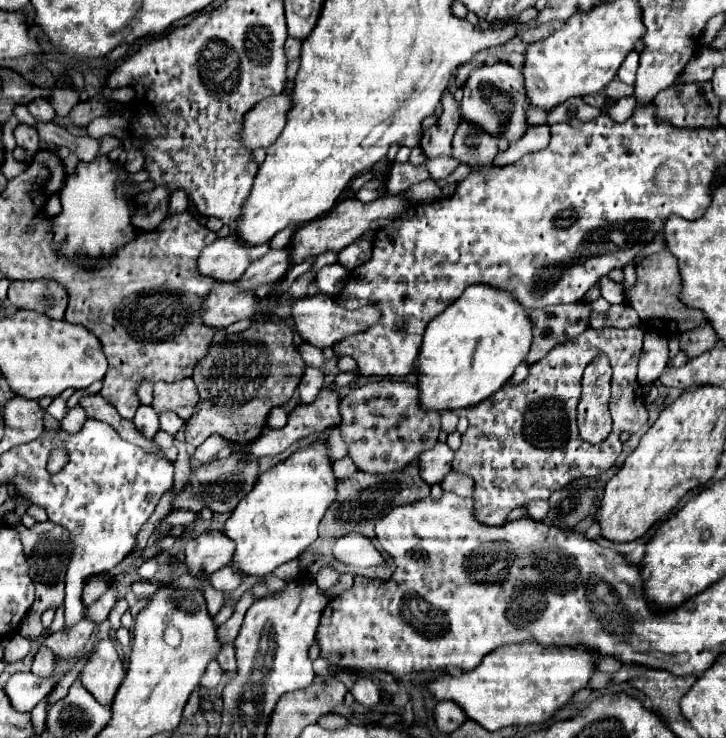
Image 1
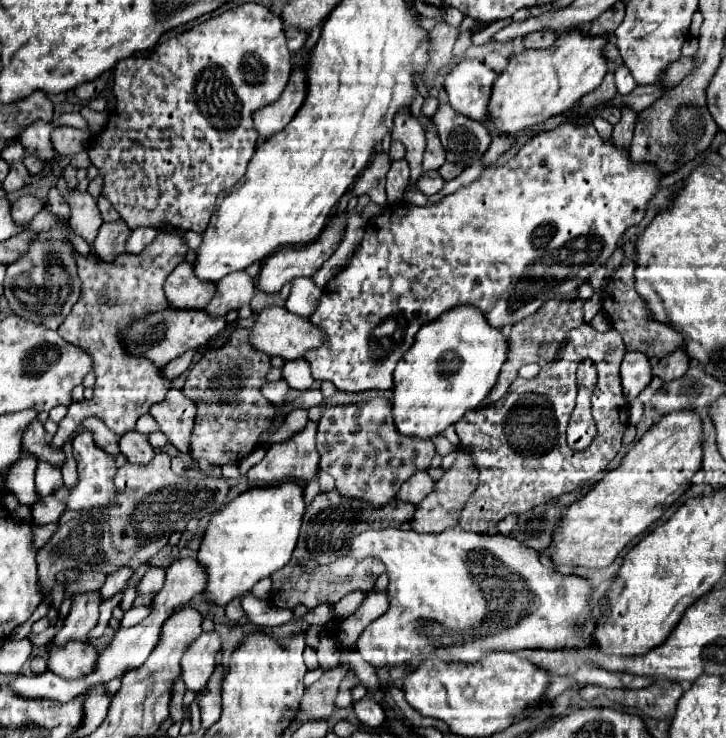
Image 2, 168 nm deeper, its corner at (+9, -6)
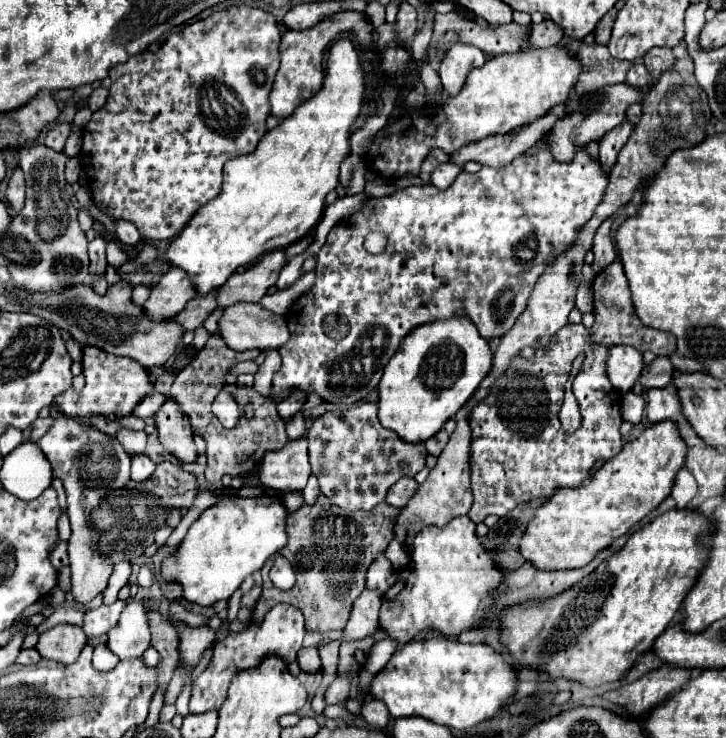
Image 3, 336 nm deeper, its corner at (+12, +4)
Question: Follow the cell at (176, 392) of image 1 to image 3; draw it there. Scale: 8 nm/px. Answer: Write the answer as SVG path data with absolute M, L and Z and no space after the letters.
M168 399L160 411L154 417L158 433L160 433L160 443L164 447L164 451L178 459L180 463L196 463L198 451L196 445L192 441L192 429L188 425L188 419L184 417L184 413L180 413L178 405Z

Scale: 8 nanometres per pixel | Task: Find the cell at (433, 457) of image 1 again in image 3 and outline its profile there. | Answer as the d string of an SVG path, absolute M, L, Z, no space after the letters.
M404 477L404 481L398 481L396 485L392 485L392 489L386 495L386 503L402 509L410 501L410 497L416 493L416 489L418 489L416 481L412 477Z

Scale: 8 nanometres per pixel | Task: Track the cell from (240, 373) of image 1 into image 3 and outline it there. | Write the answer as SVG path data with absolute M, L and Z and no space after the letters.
M214 335L208 339L206 347L198 353L198 357L188 363L174 379L172 383L172 393L170 397L176 399L180 405L180 411L190 419L192 431L204 437L208 445L208 467L206 467L206 479L212 483L218 483L224 475L230 477L252 477L258 475L260 463L268 451L282 449L288 443L288 435L284 431L284 421L276 411L258 411L254 417L242 417L234 429L224 429L216 415L210 411L210 403L214 401L216 393L224 389L224 375L228 373L228 367L240 361L250 361L258 357L258 349L252 351L232 351L224 345L222 337Z

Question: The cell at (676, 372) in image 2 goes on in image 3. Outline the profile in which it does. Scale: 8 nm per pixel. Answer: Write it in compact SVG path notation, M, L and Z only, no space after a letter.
M656 357L650 365L642 369L640 385L646 389L660 389L668 387L672 381L672 363L668 357Z

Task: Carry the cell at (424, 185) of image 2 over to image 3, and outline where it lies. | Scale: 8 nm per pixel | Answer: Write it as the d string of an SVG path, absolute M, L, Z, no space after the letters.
M444 163L432 173L432 185L436 185L438 189L448 189L448 185L452 185L460 173L462 169L458 165Z

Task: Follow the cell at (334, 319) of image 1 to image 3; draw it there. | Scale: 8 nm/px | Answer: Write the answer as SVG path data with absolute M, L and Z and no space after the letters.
M240 303L224 309L220 321L218 321L220 337L224 343L234 351L246 351L246 349L278 349L288 341L288 327L284 325L282 315L274 315L272 311L262 309L258 303Z

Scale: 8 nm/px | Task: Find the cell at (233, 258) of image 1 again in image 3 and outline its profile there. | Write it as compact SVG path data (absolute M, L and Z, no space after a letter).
M170 269L160 277L160 283L152 287L142 311L150 317L150 321L168 321L176 317L192 297L196 297L196 293L192 293L188 275L182 269Z

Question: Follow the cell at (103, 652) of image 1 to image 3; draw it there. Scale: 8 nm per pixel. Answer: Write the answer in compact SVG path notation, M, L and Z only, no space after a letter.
M56 625L40 635L36 651L46 659L70 665L78 659L80 651L86 643L88 643L88 639L86 639L82 627Z

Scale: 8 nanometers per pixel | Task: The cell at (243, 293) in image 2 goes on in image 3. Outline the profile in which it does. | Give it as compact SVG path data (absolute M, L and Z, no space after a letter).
M216 291L208 293L208 297L194 297L192 301L188 301L188 305L176 315L176 323L184 329L184 331L194 331L196 327L200 327L204 323L204 319L208 317L210 309L216 309Z

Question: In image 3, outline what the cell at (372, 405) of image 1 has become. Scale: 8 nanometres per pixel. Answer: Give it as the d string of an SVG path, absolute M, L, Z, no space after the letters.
M356 403L346 411L326 413L308 429L308 453L312 473L318 477L320 491L344 511L370 511L384 501L388 489L400 477L414 477L426 461L424 443L408 445L396 433L384 429L376 417L374 403Z

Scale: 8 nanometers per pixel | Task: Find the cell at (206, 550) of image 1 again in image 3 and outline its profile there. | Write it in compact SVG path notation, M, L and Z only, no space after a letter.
M130 601L124 611L120 613L120 619L114 629L108 631L108 649L118 655L120 659L136 659L142 657L142 653L150 647L150 631L146 621L146 607L154 607L150 601Z

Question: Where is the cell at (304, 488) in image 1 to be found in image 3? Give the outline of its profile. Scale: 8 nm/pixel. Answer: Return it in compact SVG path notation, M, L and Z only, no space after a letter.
M260 497L260 499L226 499L218 505L206 509L198 521L192 523L186 537L178 545L174 555L168 555L162 561L162 579L166 583L180 583L182 597L188 603L200 607L210 607L220 599L230 599L232 593L242 585L242 581L260 571L270 555L280 551L286 545L286 509L278 497Z

